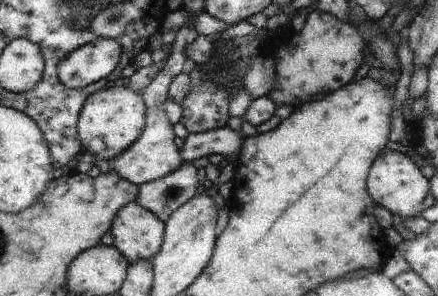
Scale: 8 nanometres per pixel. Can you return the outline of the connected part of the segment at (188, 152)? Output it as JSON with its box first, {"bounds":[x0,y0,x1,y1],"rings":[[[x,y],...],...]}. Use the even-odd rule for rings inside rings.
{"bounds":[181,126,244,162],"rings":[[[228,126],[208,132],[188,133],[181,149],[183,161],[192,162],[210,154],[237,156],[244,137]]]}

